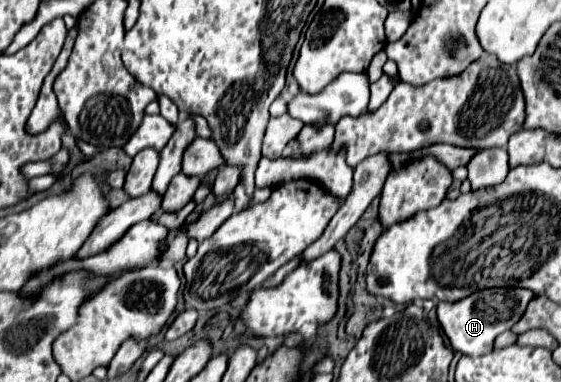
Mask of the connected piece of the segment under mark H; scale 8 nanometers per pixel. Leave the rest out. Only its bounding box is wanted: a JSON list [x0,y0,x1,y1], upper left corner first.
[436,287,534,357]

